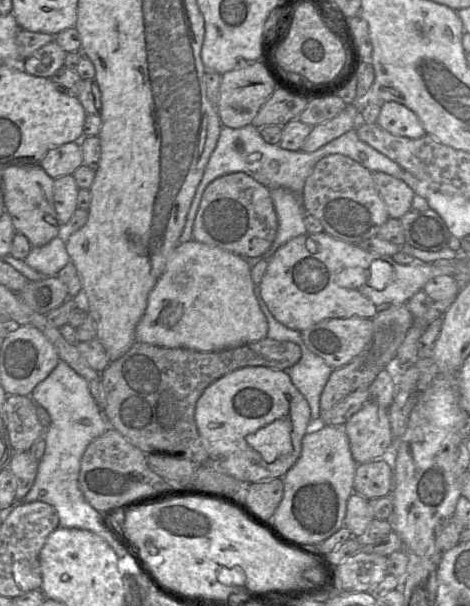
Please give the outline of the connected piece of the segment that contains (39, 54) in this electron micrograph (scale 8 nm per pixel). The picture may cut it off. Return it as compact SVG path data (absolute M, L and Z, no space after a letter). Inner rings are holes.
M53 40L24 60L21 67L29 75L50 78L64 66L66 54Z

